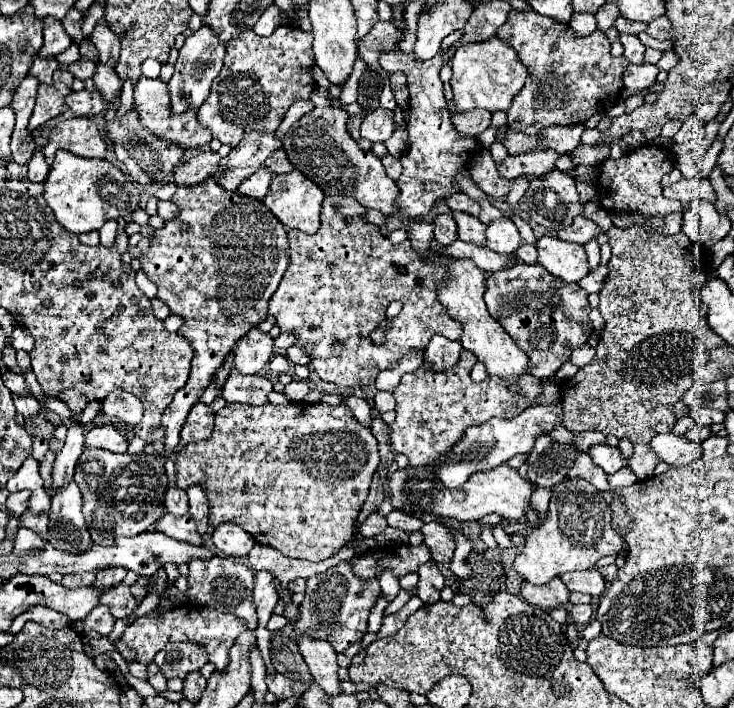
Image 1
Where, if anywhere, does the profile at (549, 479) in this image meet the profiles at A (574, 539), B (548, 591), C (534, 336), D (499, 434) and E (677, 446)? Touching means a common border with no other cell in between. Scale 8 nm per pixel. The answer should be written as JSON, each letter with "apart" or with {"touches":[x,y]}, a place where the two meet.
{"A":{"touches":[559,482]},"B":"apart","C":"apart","D":{"touches":[535,440]},"E":"apart"}

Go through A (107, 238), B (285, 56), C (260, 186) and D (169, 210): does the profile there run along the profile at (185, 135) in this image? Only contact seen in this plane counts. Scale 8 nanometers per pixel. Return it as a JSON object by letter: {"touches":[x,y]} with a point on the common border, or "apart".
{"A":"apart","B":{"touches":[202,125]},"C":"apart","D":"apart"}

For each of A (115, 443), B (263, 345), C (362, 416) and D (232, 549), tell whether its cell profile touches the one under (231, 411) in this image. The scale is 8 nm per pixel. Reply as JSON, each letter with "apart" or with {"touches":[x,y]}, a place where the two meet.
{"A":"apart","B":"apart","C":{"touches":[354,416]},"D":{"touches":[241,527]}}

